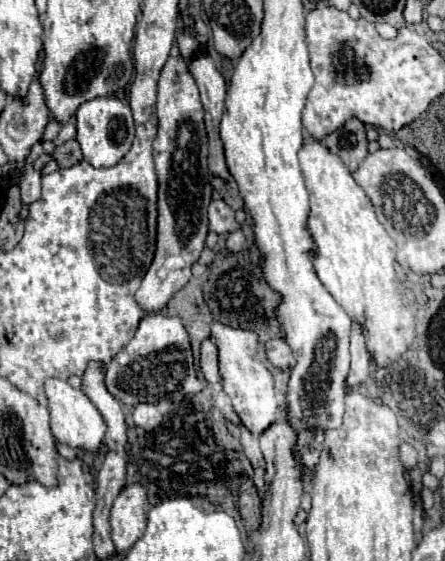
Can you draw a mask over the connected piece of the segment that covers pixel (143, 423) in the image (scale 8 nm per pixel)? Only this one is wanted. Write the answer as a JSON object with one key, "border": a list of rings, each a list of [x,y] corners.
{"border":[[[138,404],[134,408],[134,424],[144,430],[154,430],[162,422],[162,414],[154,404]]]}

